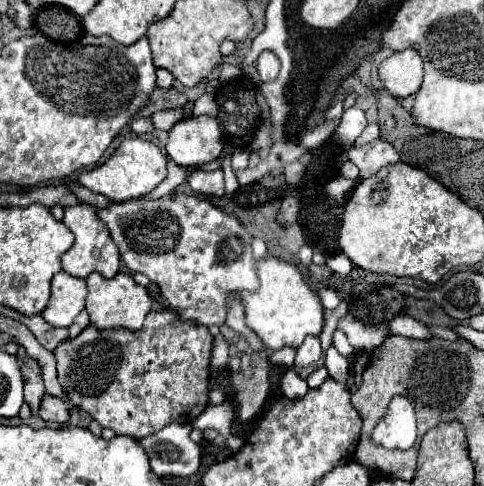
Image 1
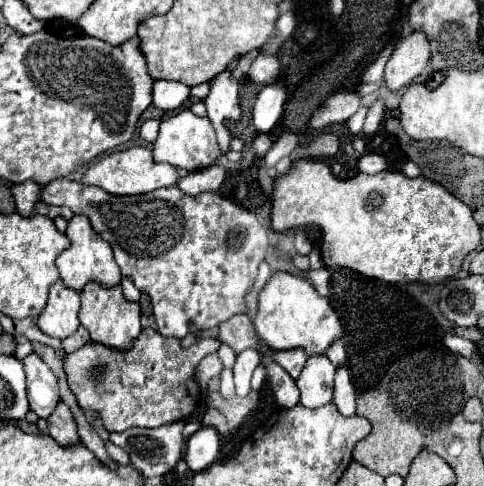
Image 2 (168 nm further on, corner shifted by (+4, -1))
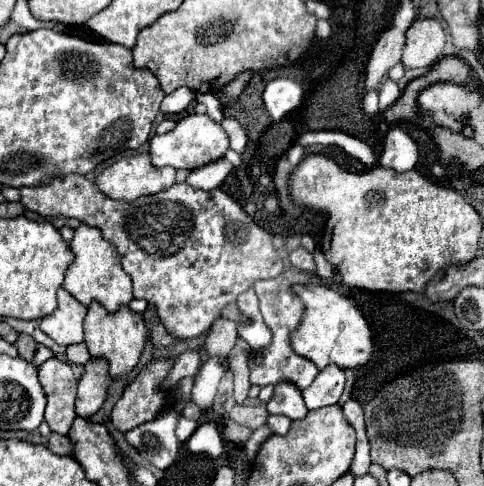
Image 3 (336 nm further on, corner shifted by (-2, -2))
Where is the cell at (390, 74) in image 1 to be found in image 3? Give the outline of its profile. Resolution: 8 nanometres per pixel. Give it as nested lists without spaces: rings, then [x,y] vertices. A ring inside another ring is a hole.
[[[418,16],[406,32],[402,64],[410,68],[430,68],[442,56],[446,32],[436,18]]]

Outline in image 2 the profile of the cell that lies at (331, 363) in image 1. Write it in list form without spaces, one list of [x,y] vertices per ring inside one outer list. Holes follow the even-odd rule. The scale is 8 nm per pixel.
[[[344,365],[336,367],[336,375],[334,375],[334,405],[346,417],[356,415],[356,393],[354,393],[354,385],[350,383],[350,375],[348,375]]]

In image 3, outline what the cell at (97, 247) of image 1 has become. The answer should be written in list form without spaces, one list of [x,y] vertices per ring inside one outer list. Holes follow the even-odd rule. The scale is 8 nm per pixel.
[[[82,224],[74,230],[74,238],[70,242],[70,250],[74,252],[74,262],[68,268],[64,288],[84,306],[90,306],[94,300],[100,302],[108,312],[116,312],[120,306],[128,306],[132,302],[132,280],[130,276],[120,268],[120,258],[116,256],[116,250],[112,244],[108,244],[100,230]]]

